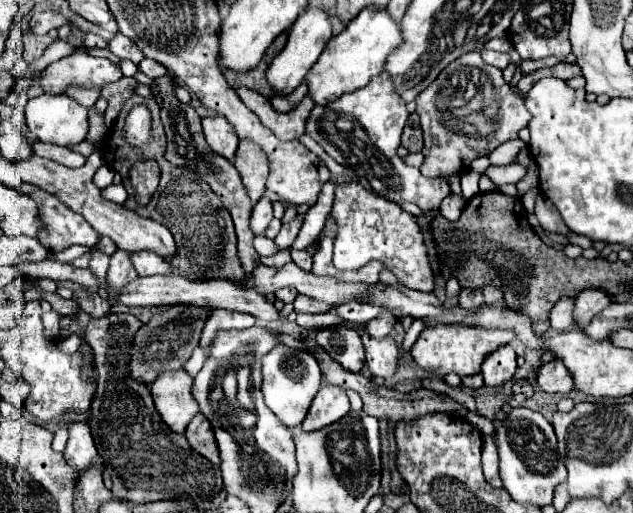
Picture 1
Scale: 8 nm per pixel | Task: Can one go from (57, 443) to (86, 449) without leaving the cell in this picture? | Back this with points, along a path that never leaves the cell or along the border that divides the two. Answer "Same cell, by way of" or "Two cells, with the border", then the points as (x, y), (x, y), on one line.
Two cells, with the border (64, 453), (69, 438), (67, 426)

